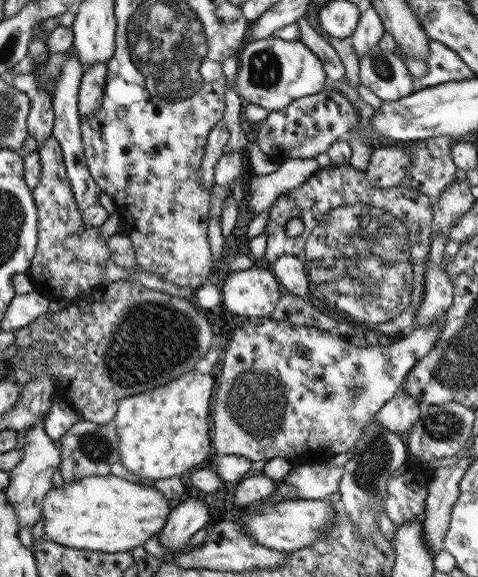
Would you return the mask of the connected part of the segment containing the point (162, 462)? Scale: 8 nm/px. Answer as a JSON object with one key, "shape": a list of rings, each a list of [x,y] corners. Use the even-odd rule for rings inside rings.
{"shape":[[[188,371],[162,387],[120,399],[112,419],[117,435],[118,461],[136,479],[151,480],[180,476],[202,463],[210,453],[208,399],[212,387],[215,383],[210,373],[202,375],[198,371]]]}

